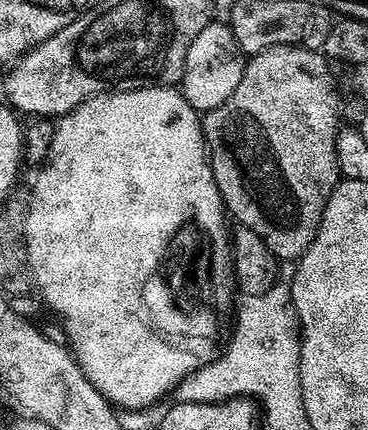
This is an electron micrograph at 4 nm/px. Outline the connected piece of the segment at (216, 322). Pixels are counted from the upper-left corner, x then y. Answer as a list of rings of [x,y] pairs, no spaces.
[[[132,86],[127,90],[112,90],[107,94],[93,96],[78,105],[74,111],[59,117],[48,161],[35,176],[36,181],[30,184],[24,227],[28,265],[32,267],[35,291],[40,291],[40,296],[48,303],[49,310],[64,323],[64,332],[68,335],[67,347],[75,357],[82,374],[111,405],[120,410],[141,410],[159,405],[159,400],[167,392],[168,395],[175,393],[176,387],[184,379],[219,358],[234,316],[230,224],[226,219],[224,199],[212,180],[212,166],[208,163],[208,150],[204,146],[201,117],[196,109],[190,106],[190,102],[186,102],[183,91],[172,86]]]

